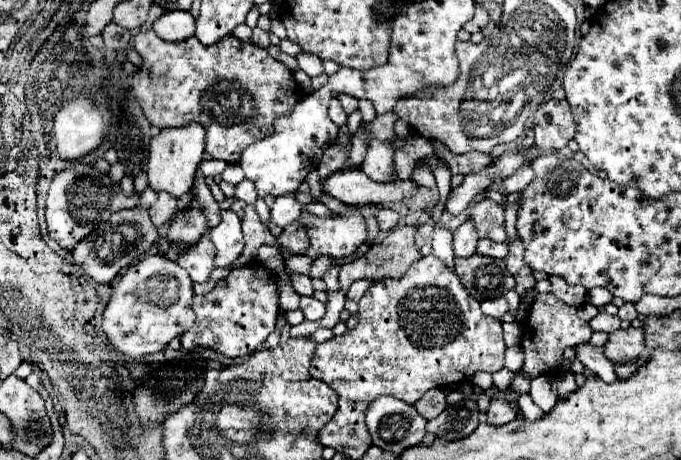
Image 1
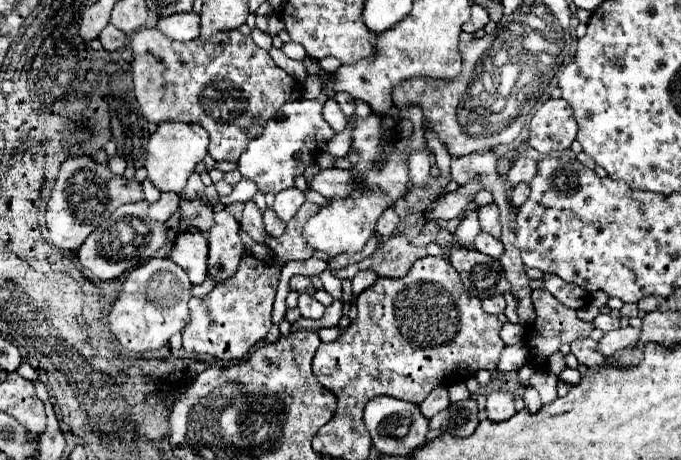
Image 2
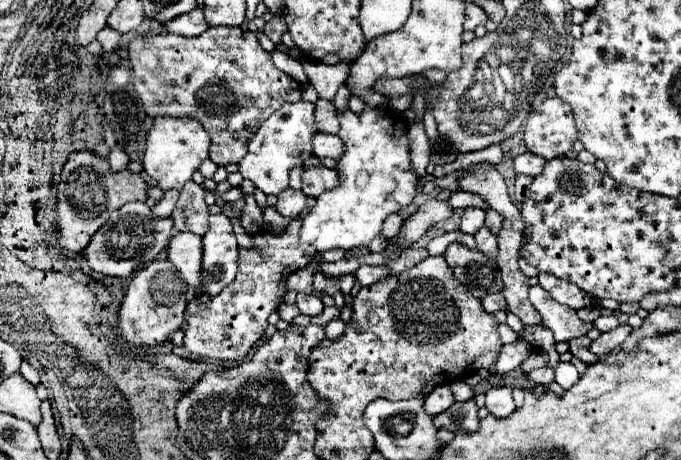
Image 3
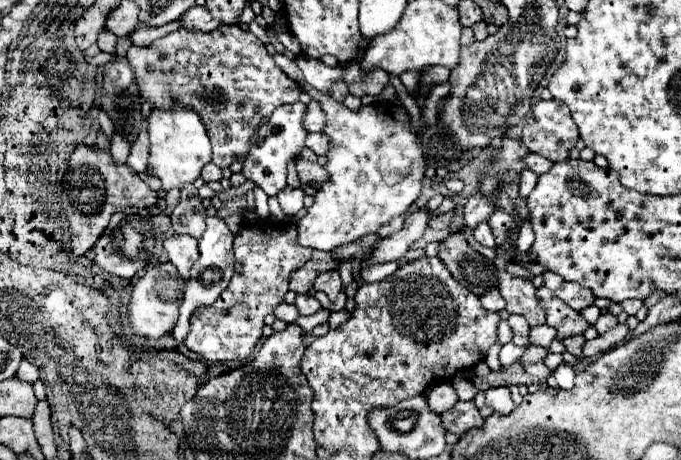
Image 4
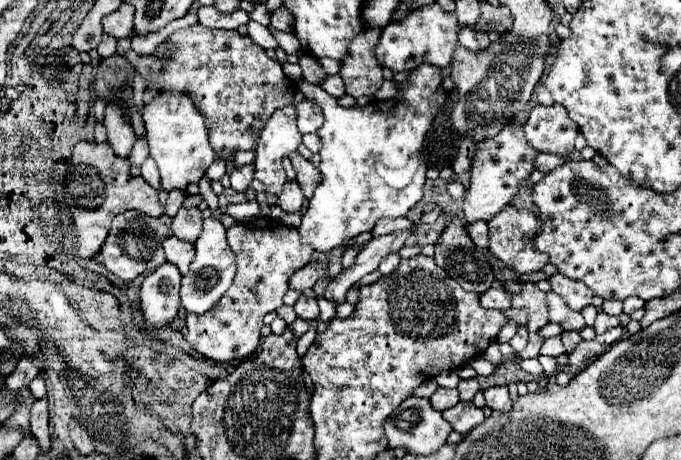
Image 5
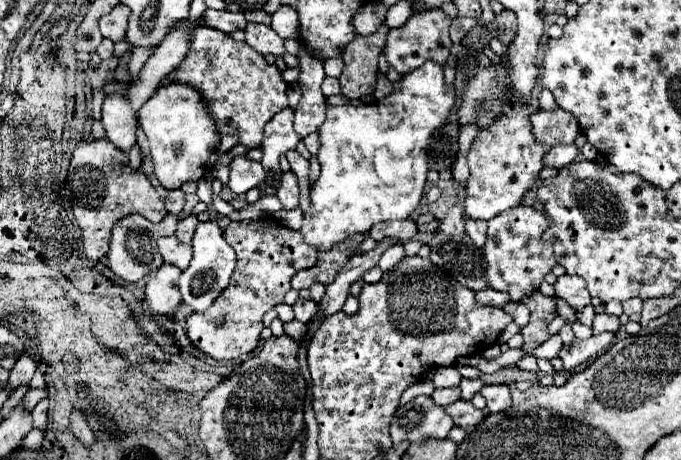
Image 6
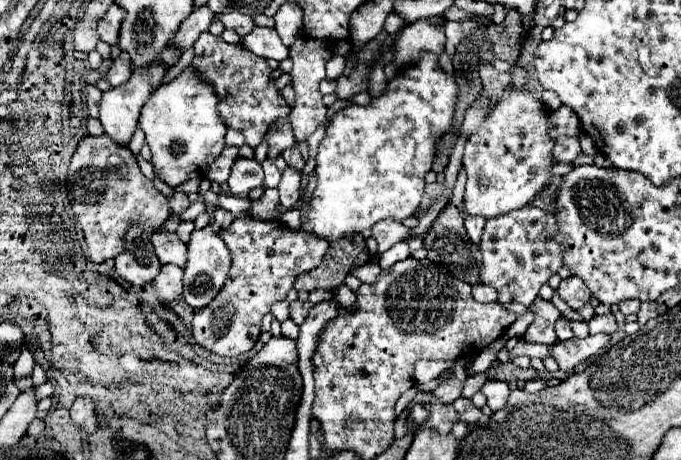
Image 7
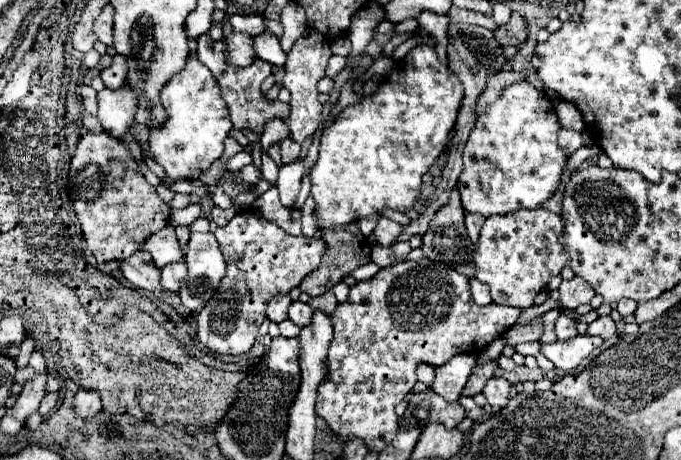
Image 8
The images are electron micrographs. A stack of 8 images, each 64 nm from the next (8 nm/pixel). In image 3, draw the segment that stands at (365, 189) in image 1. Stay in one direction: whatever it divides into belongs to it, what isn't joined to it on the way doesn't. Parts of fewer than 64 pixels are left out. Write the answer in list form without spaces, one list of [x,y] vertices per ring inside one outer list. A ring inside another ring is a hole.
[[[312,166],[304,168],[302,172],[302,192],[306,196],[318,196],[322,190],[328,190],[330,186],[338,184],[338,174],[334,174],[330,168],[324,166]]]

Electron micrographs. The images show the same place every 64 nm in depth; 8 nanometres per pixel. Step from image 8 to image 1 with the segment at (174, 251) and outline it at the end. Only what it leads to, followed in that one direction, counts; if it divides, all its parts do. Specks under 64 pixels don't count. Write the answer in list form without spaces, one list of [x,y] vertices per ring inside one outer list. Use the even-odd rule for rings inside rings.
[[[200,236],[194,244],[180,244],[176,262],[188,270],[194,282],[206,282],[214,270],[214,244],[208,236]]]

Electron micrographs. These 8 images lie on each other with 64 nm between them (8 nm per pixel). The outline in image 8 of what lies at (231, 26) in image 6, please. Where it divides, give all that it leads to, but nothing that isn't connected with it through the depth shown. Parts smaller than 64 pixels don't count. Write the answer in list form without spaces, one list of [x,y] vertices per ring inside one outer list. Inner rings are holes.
[[[232,14],[228,16],[228,20],[232,22],[232,28],[238,32],[246,32],[252,36],[258,36],[262,32],[266,32],[266,22],[264,16],[240,16],[240,14]]]

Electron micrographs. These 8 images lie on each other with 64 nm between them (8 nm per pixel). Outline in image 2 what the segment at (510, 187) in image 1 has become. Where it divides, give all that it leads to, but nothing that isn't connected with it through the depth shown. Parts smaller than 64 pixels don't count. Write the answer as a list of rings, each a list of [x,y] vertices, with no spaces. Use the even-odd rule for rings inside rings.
[[[520,154],[520,156],[514,160],[514,166],[510,168],[506,180],[508,180],[512,186],[516,186],[516,184],[520,184],[520,182],[530,182],[530,180],[536,176],[536,172],[538,172],[536,160]]]

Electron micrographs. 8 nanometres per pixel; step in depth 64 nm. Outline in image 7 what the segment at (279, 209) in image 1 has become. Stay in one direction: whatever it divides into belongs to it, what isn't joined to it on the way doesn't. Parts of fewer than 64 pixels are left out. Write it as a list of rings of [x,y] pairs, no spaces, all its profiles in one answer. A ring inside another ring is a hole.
[[[286,166],[282,170],[282,180],[278,184],[278,192],[280,192],[280,204],[286,210],[296,204],[296,200],[300,198],[300,172],[296,168]]]

